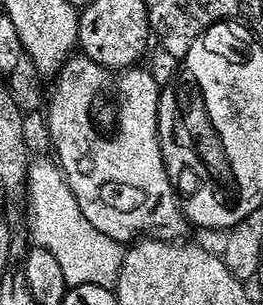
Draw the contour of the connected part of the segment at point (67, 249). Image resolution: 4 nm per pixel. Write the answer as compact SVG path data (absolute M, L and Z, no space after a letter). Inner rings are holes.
M42 158L33 159L29 163L26 181L26 192L28 188L28 232L32 235L31 243L37 248L45 248L50 250L50 254L54 254L58 266L62 266L62 278L65 285L93 284L103 288L115 285L125 254L121 241L94 230L94 226L90 226L90 222L86 222L86 214L82 214L74 194L68 188L68 181L64 179L64 173L61 172L59 163L55 159L38 159Z

